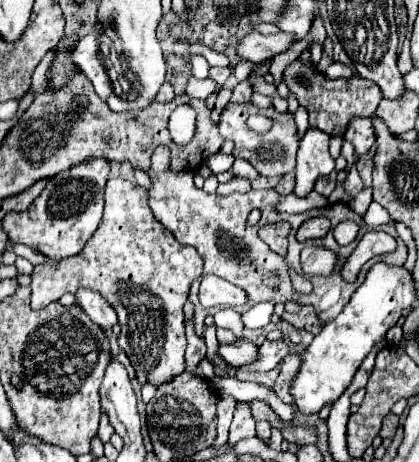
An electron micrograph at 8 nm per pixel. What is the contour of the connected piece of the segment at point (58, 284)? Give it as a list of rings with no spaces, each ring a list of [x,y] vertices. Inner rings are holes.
[[[115,177],[107,181],[105,187],[105,213],[103,219],[87,241],[81,255],[61,259],[57,267],[37,265],[31,273],[31,307],[43,309],[53,301],[59,301],[63,293],[75,293],[79,287],[89,287],[99,291],[107,303],[117,311],[121,333],[119,347],[129,357],[135,373],[145,373],[141,385],[151,383],[155,387],[173,381],[177,375],[185,371],[185,333],[179,333],[179,325],[183,327],[183,303],[189,297],[189,287],[193,279],[203,273],[203,261],[199,253],[179,243],[169,229],[165,229],[159,221],[155,221],[151,209],[147,209],[147,191],[139,185],[131,185],[129,181]]]

